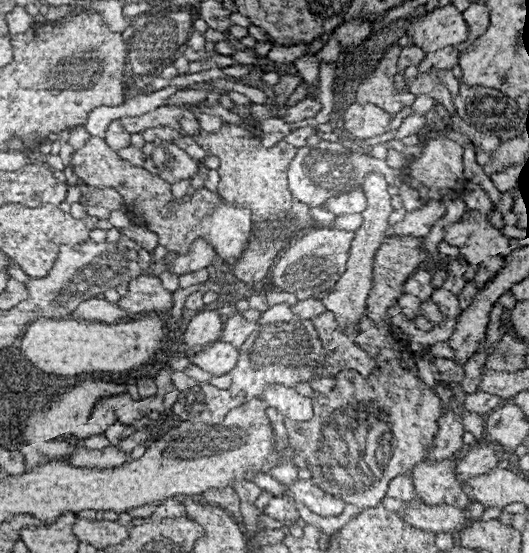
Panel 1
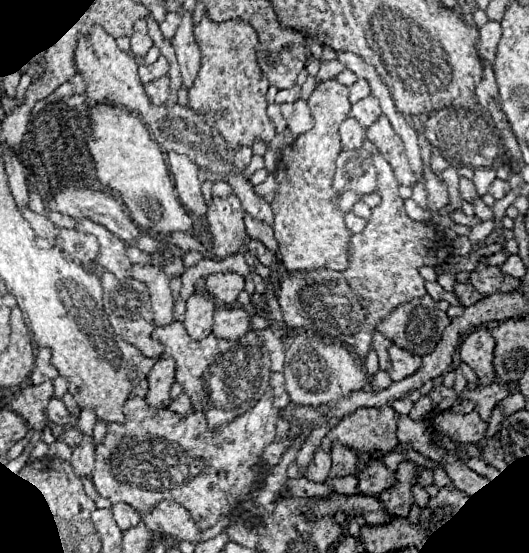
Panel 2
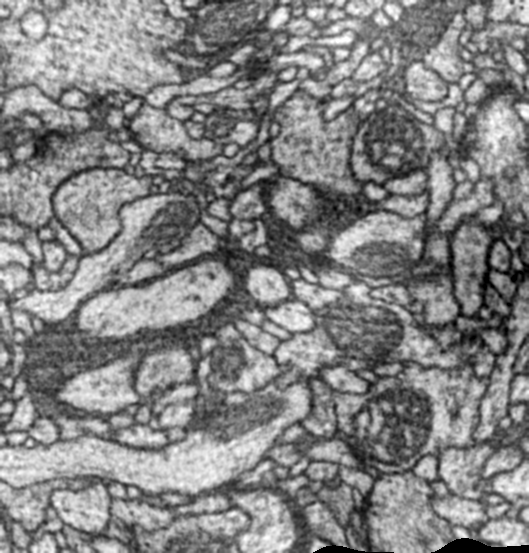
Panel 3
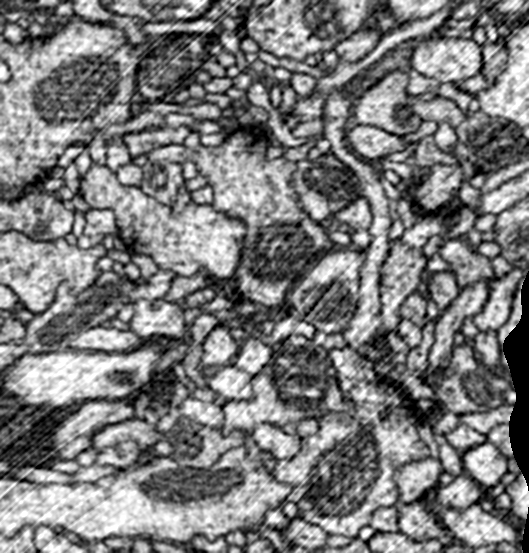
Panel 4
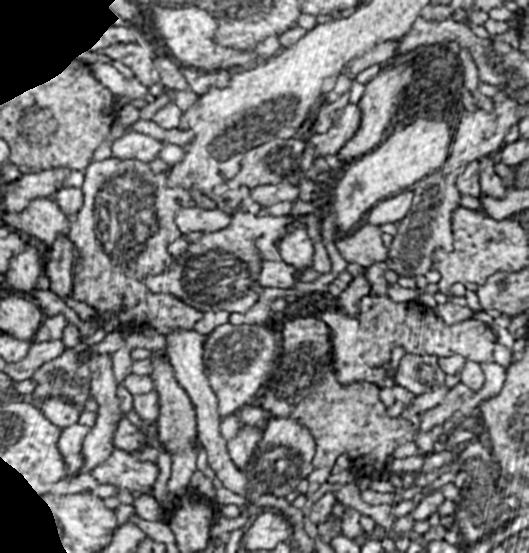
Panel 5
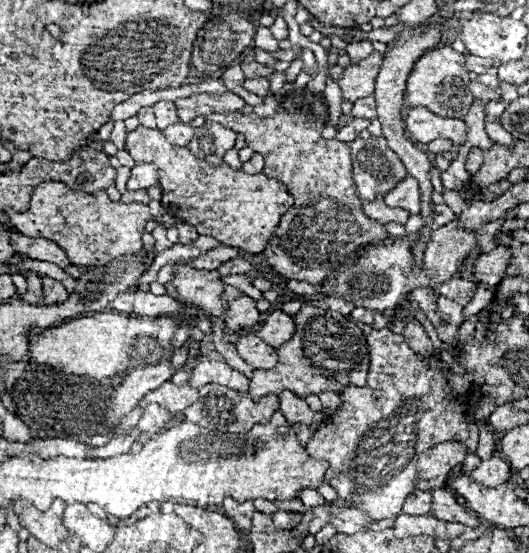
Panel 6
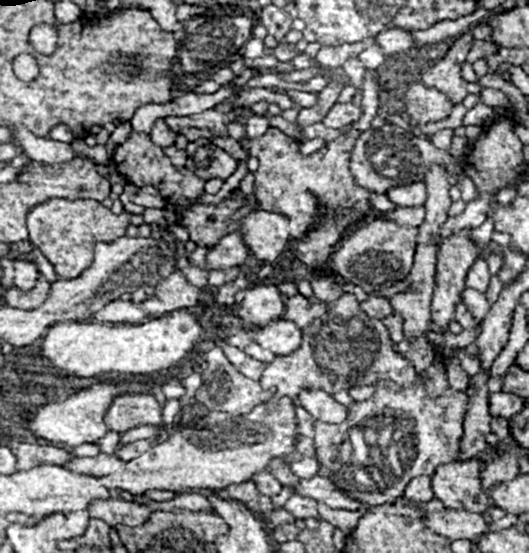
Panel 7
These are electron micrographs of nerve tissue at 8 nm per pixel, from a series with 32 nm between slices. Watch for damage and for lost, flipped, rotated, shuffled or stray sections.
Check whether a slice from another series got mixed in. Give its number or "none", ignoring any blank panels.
none

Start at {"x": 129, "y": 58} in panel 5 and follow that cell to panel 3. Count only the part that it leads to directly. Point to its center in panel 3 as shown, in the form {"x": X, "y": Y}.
{"x": 323, "y": 522}

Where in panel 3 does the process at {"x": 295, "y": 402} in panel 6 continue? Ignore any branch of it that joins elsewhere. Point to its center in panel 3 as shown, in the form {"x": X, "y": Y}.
{"x": 340, "y": 378}

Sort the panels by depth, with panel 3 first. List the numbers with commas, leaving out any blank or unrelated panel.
3, 7, 1, 5, 4, 2, 6

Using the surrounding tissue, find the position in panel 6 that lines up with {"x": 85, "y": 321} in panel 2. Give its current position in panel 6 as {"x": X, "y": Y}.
{"x": 216, "y": 452}

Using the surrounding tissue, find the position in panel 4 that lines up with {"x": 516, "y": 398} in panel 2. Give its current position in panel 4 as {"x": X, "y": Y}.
{"x": 441, "y": 127}

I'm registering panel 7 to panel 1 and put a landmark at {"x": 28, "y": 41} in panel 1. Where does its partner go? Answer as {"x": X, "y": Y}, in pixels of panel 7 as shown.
{"x": 74, "y": 32}

